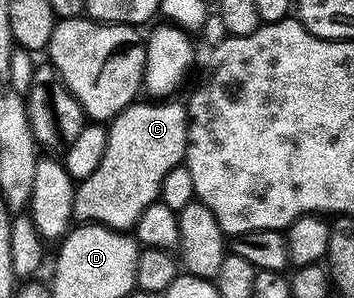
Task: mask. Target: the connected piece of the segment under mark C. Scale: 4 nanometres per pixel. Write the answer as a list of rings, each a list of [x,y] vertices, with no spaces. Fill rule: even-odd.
[[[139,102],[124,110],[115,120],[108,124],[108,151],[104,162],[100,162],[92,178],[77,185],[78,193],[74,203],[74,219],[82,224],[103,224],[114,232],[133,233],[138,227],[140,218],[148,206],[159,203],[162,198],[164,178],[172,170],[183,167],[186,152],[190,149],[190,113],[187,105],[178,102]]]

